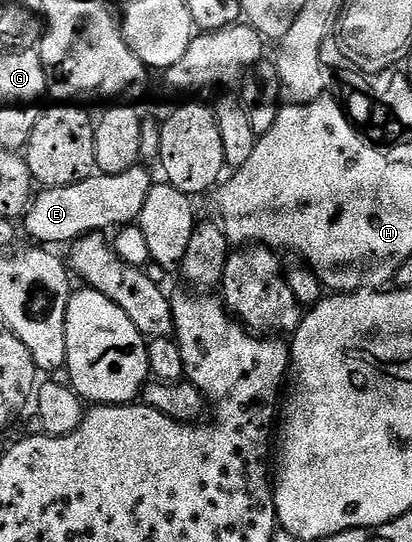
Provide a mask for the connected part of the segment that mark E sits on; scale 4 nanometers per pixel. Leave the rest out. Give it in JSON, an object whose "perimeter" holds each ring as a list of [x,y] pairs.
{"perimeter":[[[143,168],[127,169],[118,175],[93,175],[66,187],[41,188],[22,218],[25,231],[36,240],[33,242],[44,247],[56,247],[52,245],[63,246],[90,233],[103,234],[104,229],[116,229],[131,221],[133,224],[154,184],[154,178]]]}

